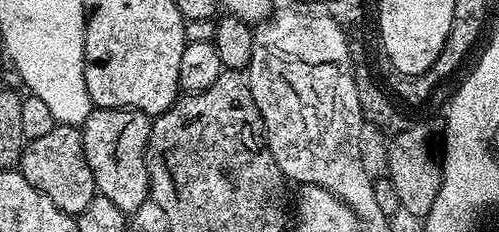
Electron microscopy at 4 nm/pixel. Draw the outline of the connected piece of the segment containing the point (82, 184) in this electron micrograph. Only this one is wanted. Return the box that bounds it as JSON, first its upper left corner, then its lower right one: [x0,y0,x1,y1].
[18,123,97,216]

